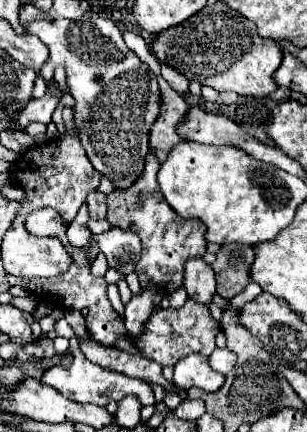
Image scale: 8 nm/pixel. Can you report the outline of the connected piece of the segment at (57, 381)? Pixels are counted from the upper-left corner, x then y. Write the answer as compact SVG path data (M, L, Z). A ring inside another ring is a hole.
M73 336L69 340L69 350L73 354L73 363L69 365L69 369L63 369L61 365L55 365L53 369L49 369L41 381L55 387L57 391L61 391L65 397L73 399L73 401L79 401L79 403L95 403L95 405L107 405L111 399L113 401L121 401L125 395L133 395L139 399L141 405L155 405L155 397L153 397L153 389L151 385L139 381L139 379L131 379L131 377L125 377L125 375L119 375L117 371L107 371L99 365L93 365L85 359L85 355L81 353L79 349L79 343L77 343L77 337Z

